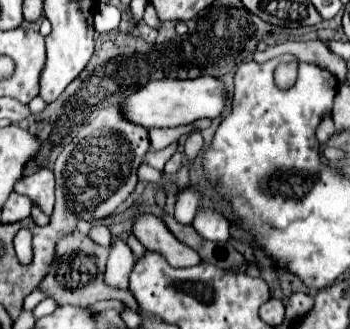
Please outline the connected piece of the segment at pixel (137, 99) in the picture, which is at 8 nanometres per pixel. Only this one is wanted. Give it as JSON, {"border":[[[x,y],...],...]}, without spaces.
{"border":[[[197,77],[197,79],[157,79],[149,81],[141,91],[135,91],[133,95],[125,97],[119,107],[125,119],[131,123],[137,123],[145,129],[151,127],[177,127],[177,125],[189,125],[197,119],[215,119],[223,111],[223,99],[225,99],[225,85],[215,77]]]}

